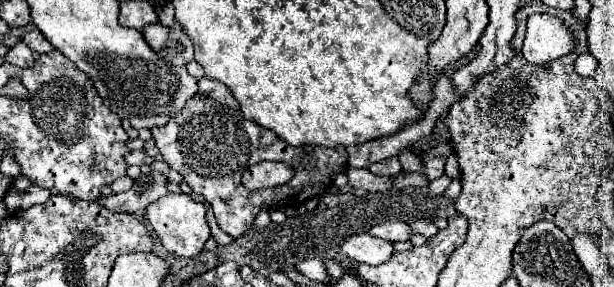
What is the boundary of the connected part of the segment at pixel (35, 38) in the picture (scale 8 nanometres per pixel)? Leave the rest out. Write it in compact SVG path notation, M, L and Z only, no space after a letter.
M32 30L32 32L28 32L22 40L24 40L24 42L30 46L30 50L36 52L36 54L46 54L46 52L54 50L54 46L52 46L46 38L42 38L40 30Z

